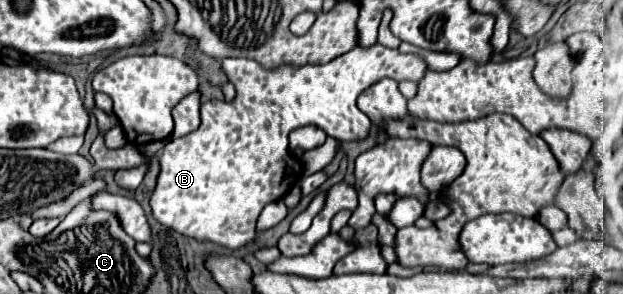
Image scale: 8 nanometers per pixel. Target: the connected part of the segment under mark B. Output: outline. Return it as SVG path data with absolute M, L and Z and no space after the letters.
M372 44L368 48L356 46L348 54L342 54L328 64L316 66L280 66L274 70L264 70L254 60L246 58L224 58L222 66L228 80L236 88L234 100L204 102L200 106L200 128L182 138L172 138L162 148L162 154L158 154L160 174L150 196L150 208L154 218L166 228L182 232L194 240L226 246L230 250L238 250L240 246L252 242L256 236L256 220L262 208L274 200L280 200L280 196L284 196L300 180L302 162L298 158L294 160L288 148L288 134L294 128L314 124L336 140L364 140L370 132L370 122L366 122L366 114L358 110L356 98L382 78L392 78L396 82L420 82L428 70L420 56L402 54L382 44Z

